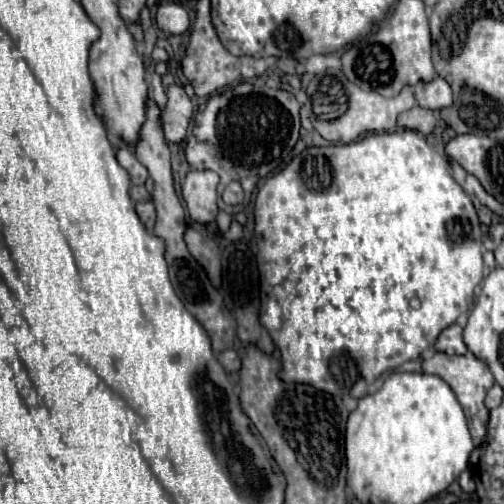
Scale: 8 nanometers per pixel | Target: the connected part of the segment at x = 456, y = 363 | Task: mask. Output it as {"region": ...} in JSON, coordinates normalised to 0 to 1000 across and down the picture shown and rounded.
{"region":[[[863,700],[855,712],[843,712],[839,716],[839,740],[855,740],[855,744],[867,744],[875,748],[895,772],[899,780],[907,784],[919,815],[923,815],[923,827],[927,827],[927,843],[931,843],[931,855],[935,855],[935,867],[942,875],[942,883],[950,883],[958,871],[962,871],[962,859],[966,859],[966,839],[970,839],[970,815],[966,808],[958,804],[958,792],[966,784],[966,776],[978,768],[982,752],[970,736],[970,728],[950,716],[942,704],[927,700],[927,704],[887,704],[887,700]]]}

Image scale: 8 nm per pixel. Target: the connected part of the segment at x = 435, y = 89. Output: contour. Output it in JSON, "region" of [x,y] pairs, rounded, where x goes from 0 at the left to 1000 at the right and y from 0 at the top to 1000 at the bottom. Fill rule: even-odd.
{"region":[[[867,153],[851,165],[827,165],[823,173],[823,196],[827,208],[839,216],[855,216],[855,220],[875,220],[883,212],[891,212],[899,204],[899,188],[895,188],[895,173],[883,157]]]}

